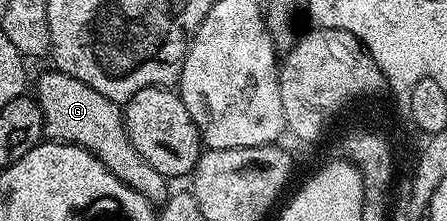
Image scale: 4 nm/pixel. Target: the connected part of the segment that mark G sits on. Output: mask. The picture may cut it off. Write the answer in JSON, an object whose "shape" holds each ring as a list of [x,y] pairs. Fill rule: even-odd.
{"shape":[[[59,70],[51,71],[44,72],[37,78],[36,92],[34,91],[34,99],[38,101],[42,110],[45,137],[52,142],[77,144],[79,148],[85,148],[90,154],[94,154],[94,158],[98,158],[102,162],[102,166],[106,166],[106,170],[110,170],[110,174],[114,174],[114,178],[118,178],[122,182],[126,182],[126,186],[138,190],[138,194],[151,200],[153,205],[163,205],[170,195],[169,181],[162,174],[158,174],[158,170],[154,170],[154,166],[150,166],[150,162],[146,162],[146,158],[142,158],[142,154],[138,154],[138,150],[134,150],[134,142],[130,142],[128,131],[124,125],[124,113],[121,105],[117,101],[98,94],[98,90],[90,90],[90,86],[86,86],[86,82],[78,82],[78,78],[70,78],[70,74]]]}

